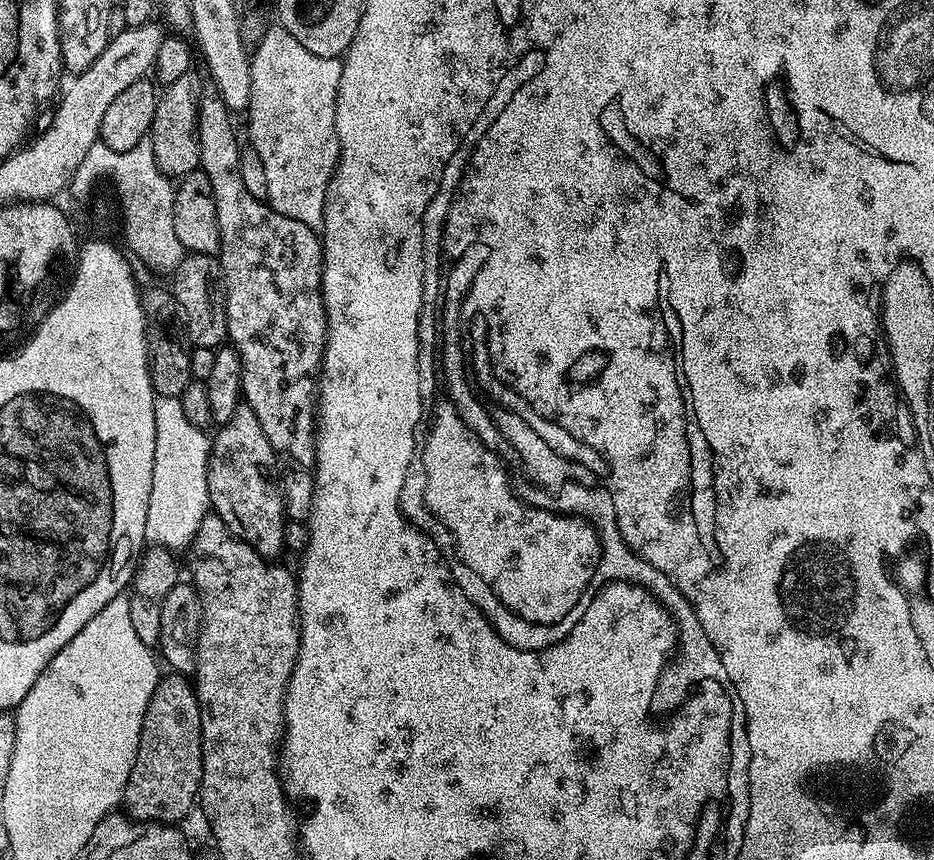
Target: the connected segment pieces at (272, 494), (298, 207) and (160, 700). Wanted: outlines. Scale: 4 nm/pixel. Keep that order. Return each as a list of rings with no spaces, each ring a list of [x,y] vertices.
[[[241,402],[234,410],[234,414],[230,417],[230,422],[219,425],[215,429],[214,435],[210,440],[210,447],[208,450],[208,503],[211,511],[218,518],[222,518],[222,522],[226,522],[226,526],[229,528],[236,537],[242,542],[246,542],[256,553],[265,558],[276,558],[280,551],[284,548],[284,524],[286,525],[286,517],[284,515],[284,498],[282,495],[282,484],[278,479],[278,468],[276,472],[276,459],[278,459],[278,453],[273,448],[270,438],[266,438],[265,432],[262,430],[262,422],[258,422],[258,414],[254,414],[254,410],[247,404],[247,402]]]
[[[282,26],[276,28],[263,29],[262,35],[255,45],[256,53],[253,51],[250,56],[252,69],[250,70],[250,94],[248,95],[248,106],[246,115],[248,115],[248,136],[252,139],[252,148],[256,151],[256,156],[260,159],[260,168],[264,171],[264,192],[266,202],[278,214],[286,214],[286,218],[294,218],[313,230],[320,230],[324,227],[324,198],[328,189],[328,182],[332,177],[332,171],[336,168],[336,161],[340,157],[340,143],[336,137],[336,94],[338,92],[338,82],[340,81],[341,61],[335,56],[319,56],[310,54],[298,38],[291,36]]]
[[[169,671],[161,675],[146,706],[138,754],[122,801],[127,815],[145,822],[180,822],[197,803],[202,778],[200,703],[189,677]]]

